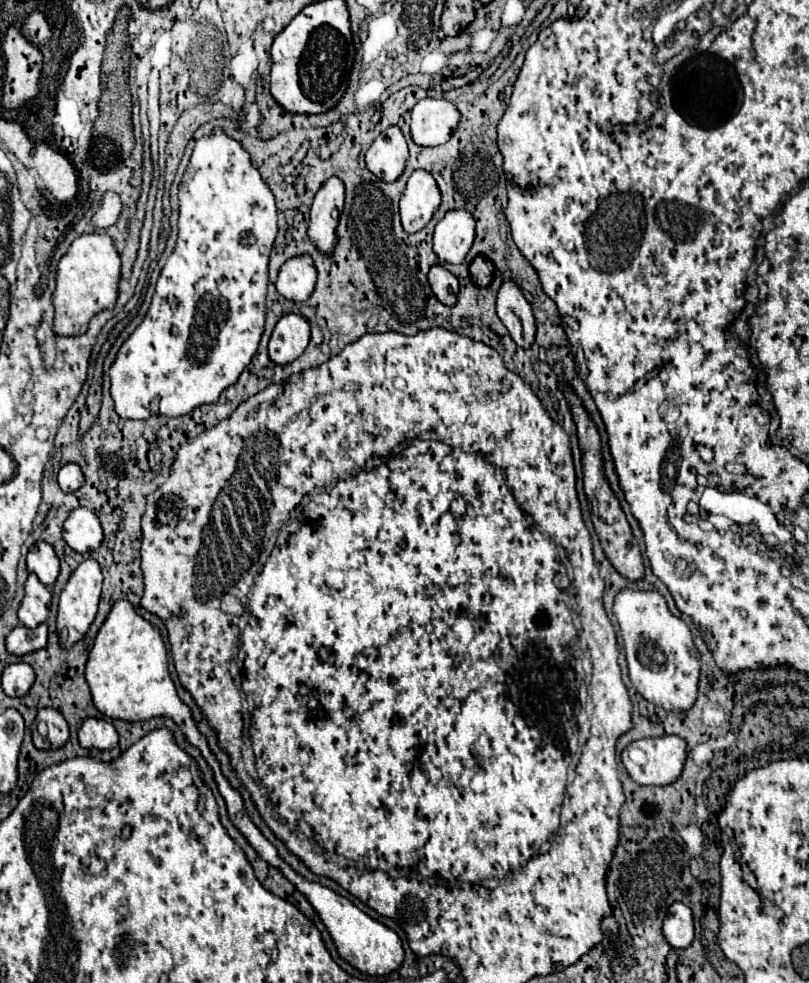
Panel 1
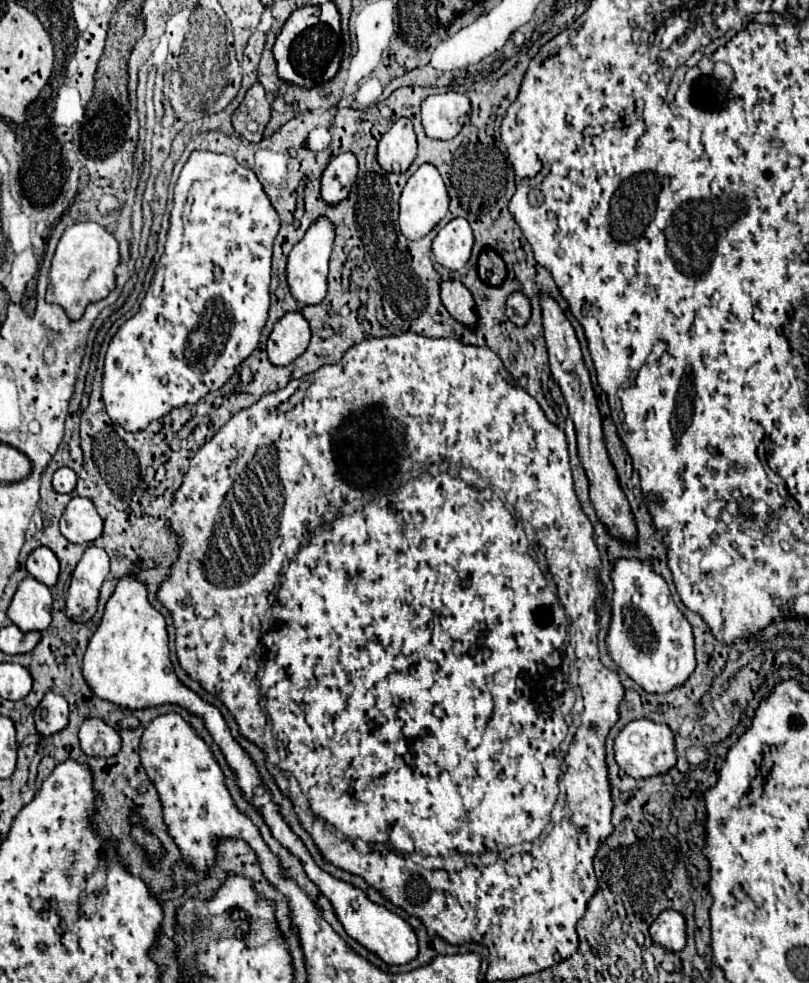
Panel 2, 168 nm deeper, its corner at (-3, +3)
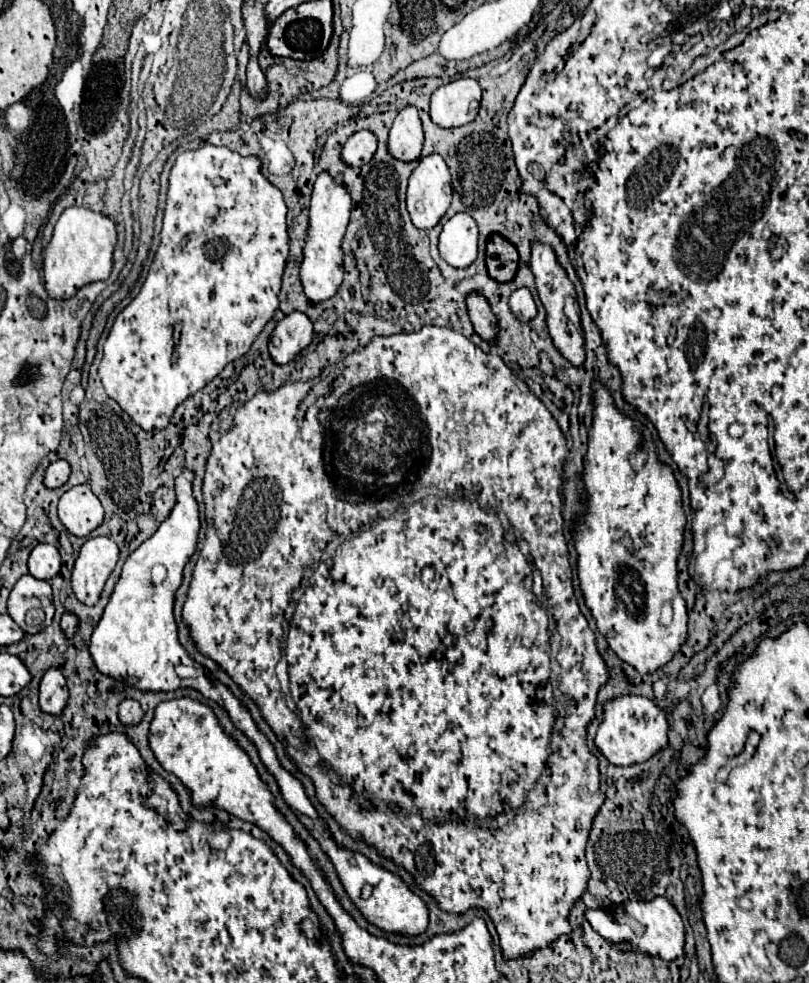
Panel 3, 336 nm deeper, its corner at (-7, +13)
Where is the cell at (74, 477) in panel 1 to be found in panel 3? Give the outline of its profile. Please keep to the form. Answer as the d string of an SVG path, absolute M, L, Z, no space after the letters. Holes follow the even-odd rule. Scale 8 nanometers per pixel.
M55 460L55 462L51 462L47 466L45 476L43 476L43 484L47 488L59 488L59 486L63 486L67 482L69 472L71 472L71 468L69 468L69 464L65 460Z

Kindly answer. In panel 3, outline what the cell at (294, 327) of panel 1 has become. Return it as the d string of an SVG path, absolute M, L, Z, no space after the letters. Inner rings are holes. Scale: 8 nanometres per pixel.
M303 312L285 316L269 340L269 354L275 364L289 364L313 340L313 324Z

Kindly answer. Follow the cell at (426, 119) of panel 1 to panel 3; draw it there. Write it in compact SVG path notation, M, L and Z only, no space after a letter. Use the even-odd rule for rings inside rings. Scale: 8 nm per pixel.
M459 78L439 86L431 96L431 120L441 128L457 128L475 120L481 88L473 78Z

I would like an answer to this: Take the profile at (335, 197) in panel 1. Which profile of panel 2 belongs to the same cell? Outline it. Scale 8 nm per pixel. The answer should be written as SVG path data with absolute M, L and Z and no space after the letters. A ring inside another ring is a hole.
M351 152L333 158L321 176L323 202L335 206L341 200L345 200L355 178L357 178L357 160Z

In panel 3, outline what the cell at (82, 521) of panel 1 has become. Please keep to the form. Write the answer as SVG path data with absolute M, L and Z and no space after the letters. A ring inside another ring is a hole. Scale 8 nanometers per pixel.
M73 486L59 500L59 520L75 536L89 536L103 522L103 506L89 486Z

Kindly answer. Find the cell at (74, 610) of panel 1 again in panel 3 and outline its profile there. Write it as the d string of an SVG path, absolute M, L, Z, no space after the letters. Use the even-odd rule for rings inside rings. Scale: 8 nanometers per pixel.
M107 536L89 538L75 560L71 586L79 602L85 606L97 604L101 590L113 572L115 564L119 560L119 548L117 544Z

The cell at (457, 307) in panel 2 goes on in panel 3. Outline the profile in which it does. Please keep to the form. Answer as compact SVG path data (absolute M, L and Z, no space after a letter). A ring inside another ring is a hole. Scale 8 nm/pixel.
M471 294L469 296L469 316L471 316L471 322L473 322L473 328L475 332L487 340L487 342L495 342L497 340L497 318L495 314L491 312L489 304L485 302L485 298L481 298L481 294Z

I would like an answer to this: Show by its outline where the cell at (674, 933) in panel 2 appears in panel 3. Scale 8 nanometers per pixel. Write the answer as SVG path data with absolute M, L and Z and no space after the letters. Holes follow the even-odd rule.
M663 896L645 902L625 900L623 904L617 904L609 910L585 910L583 916L591 924L591 928L611 946L625 942L631 944L635 952L645 956L659 956L665 962L671 962L683 954L685 932L681 916L675 906Z

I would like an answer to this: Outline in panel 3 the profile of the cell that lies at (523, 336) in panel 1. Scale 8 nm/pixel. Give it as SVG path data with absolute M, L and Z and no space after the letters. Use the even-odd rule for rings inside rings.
M517 288L511 298L509 298L509 308L511 312L515 314L515 318L521 322L521 324L527 324L535 318L537 314L537 306L535 306L535 300L531 296L531 292L527 288Z

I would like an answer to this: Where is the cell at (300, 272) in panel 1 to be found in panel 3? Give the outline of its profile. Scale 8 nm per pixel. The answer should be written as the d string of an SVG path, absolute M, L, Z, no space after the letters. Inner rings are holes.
M321 172L315 180L315 188L313 188L313 198L311 198L311 210L309 210L309 234L307 234L307 242L303 248L303 264L301 264L301 284L303 290L307 294L309 300L313 302L323 302L327 298L331 298L341 282L343 282L343 250L341 250L341 240L345 236L347 224L349 224L349 214L351 214L351 196L347 186L343 184L341 178L333 178L329 172Z

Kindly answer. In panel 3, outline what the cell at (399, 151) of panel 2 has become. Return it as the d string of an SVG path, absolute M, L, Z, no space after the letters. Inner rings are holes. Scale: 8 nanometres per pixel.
M415 106L403 108L389 132L389 152L403 162L413 162L421 156L423 130Z

